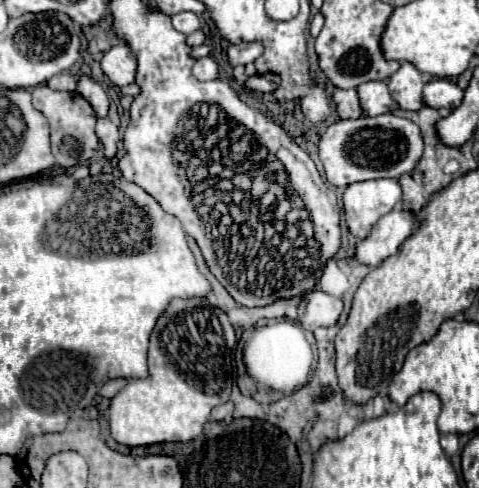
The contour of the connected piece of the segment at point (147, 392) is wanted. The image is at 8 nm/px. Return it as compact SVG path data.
M153 332L149 346L149 378L129 380L129 384L111 400L111 436L125 446L189 442L203 432L211 410L225 404L227 398L227 392L219 392L219 396L207 396L207 392L191 388L191 384L187 384L187 380L183 380L183 376L179 376L171 364L167 364L167 356L163 356L163 348L159 348L159 332Z

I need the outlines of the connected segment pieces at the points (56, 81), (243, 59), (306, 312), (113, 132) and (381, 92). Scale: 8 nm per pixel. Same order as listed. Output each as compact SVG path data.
M65 72L65 74L57 74L53 76L47 86L51 90L65 90L65 92L75 92L77 90L77 78L71 74L71 72Z
M243 42L243 44L237 44L237 46L229 46L229 50L227 50L231 68L235 68L239 64L245 66L249 62L255 62L261 54L263 54L263 46L257 44L257 42Z
M313 290L305 296L299 320L305 330L315 330L319 326L335 326L343 312L341 298L329 296L321 290Z
M97 118L97 136L105 148L105 156L113 158L117 154L117 142L119 142L117 126L109 118Z
M365 82L357 86L361 108L365 116L379 116L391 112L395 100L385 82Z

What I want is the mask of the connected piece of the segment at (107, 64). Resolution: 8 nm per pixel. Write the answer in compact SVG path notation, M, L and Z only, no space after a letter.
M117 44L109 52L105 52L101 60L101 70L119 88L133 84L137 72L135 54L129 50L127 44Z

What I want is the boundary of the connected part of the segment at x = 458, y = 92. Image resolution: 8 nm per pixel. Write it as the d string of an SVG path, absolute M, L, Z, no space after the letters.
M437 78L437 80L431 80L425 88L423 88L423 96L425 96L425 104L431 106L431 108L447 108L447 110L453 110L461 104L463 100L463 90L453 82L453 80L447 80L447 78Z

